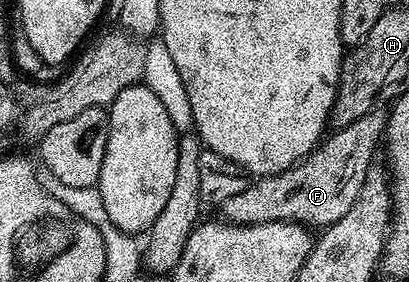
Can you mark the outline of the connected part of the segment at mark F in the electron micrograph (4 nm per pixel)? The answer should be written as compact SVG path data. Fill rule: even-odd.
M379 107L360 115L347 129L334 129L303 161L276 175L259 177L243 193L232 195L220 207L221 216L231 225L291 221L314 231L344 219L375 162L374 148L383 140L387 116L387 110Z

